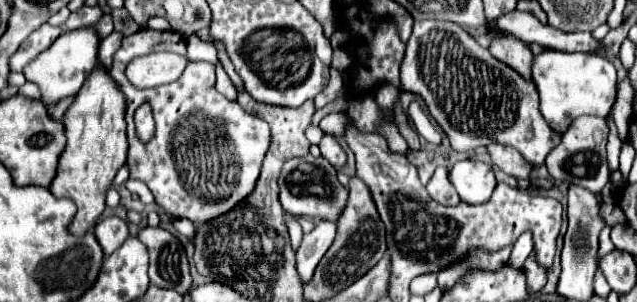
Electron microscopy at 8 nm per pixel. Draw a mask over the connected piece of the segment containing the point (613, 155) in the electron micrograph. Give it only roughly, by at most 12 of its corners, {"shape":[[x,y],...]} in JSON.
{"shape":[[608,115],[608,167],[618,169],[620,137],[614,119]]}

